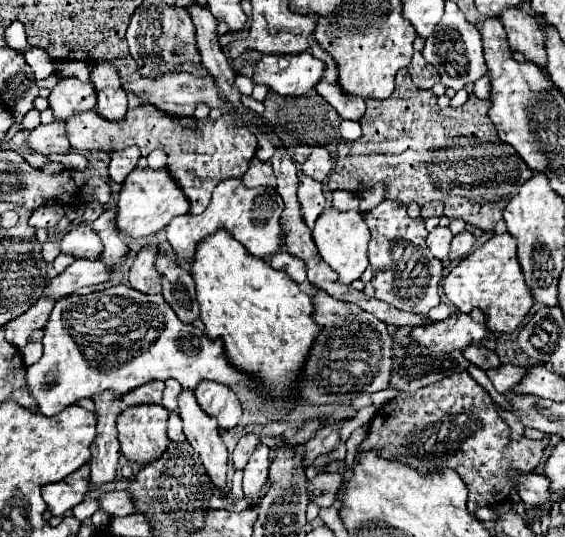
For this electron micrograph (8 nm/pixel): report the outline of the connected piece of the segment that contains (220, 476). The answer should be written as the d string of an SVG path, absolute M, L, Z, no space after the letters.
M182 391L180 399L178 399L178 413L180 419L184 421L184 435L188 439L188 443L192 445L192 449L200 455L200 461L206 469L206 475L210 477L210 483L222 493L222 497L230 499L226 495L226 465L228 465L228 451L226 445L220 439L220 431L216 431L216 419L206 419L204 411L200 409L200 405L196 403L196 397L192 391Z

